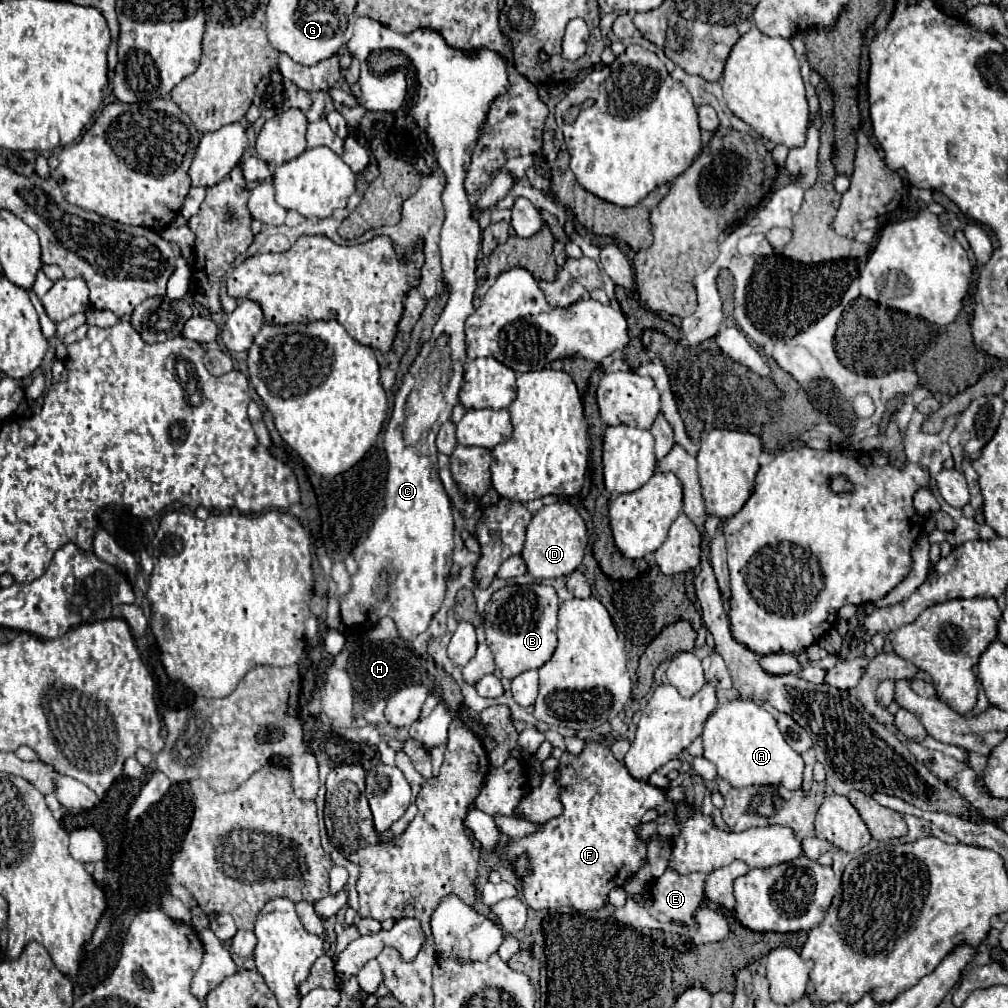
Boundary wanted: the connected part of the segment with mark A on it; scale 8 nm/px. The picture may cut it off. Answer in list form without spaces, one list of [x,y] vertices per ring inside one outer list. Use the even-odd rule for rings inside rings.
[[[750,698],[720,704],[704,724],[702,742],[704,758],[710,760],[718,774],[734,788],[752,784],[784,784],[788,790],[796,790],[802,786],[802,756],[786,744],[772,714]]]

